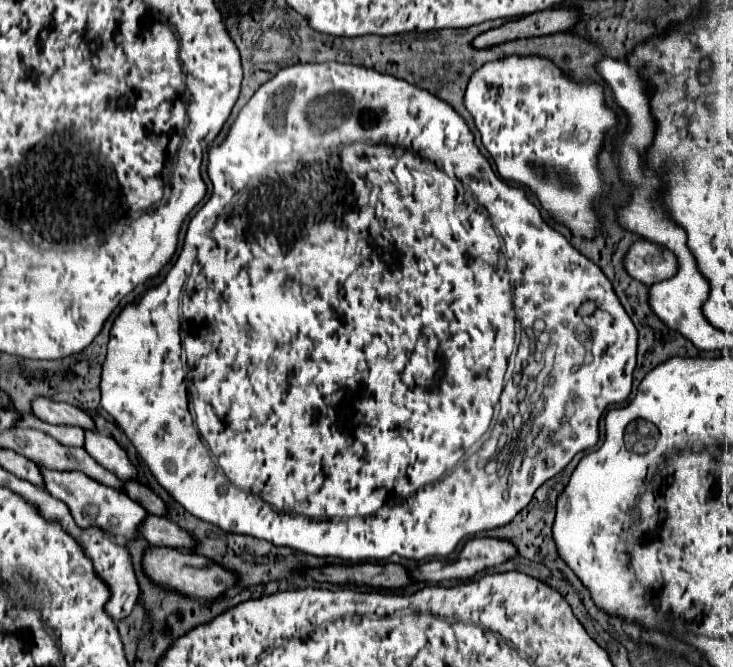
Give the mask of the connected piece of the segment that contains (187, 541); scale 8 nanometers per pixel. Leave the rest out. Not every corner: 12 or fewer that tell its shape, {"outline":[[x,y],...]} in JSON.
{"outline":[[147,516],[141,536],[153,546],[197,548],[197,540],[167,518]]}

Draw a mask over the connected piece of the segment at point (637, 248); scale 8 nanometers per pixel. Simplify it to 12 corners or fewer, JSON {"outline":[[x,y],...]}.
{"outline":[[641,240],[629,248],[625,268],[651,286],[675,276],[669,248]]}

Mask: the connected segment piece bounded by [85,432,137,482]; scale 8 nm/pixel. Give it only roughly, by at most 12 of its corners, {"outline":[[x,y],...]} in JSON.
{"outline":[[85,432],[85,450],[121,480],[137,480],[127,452],[99,432]]}

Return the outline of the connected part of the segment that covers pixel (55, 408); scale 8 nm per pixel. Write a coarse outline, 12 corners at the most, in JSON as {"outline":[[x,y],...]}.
{"outline":[[33,400],[37,418],[95,430],[93,418],[71,404]]}

